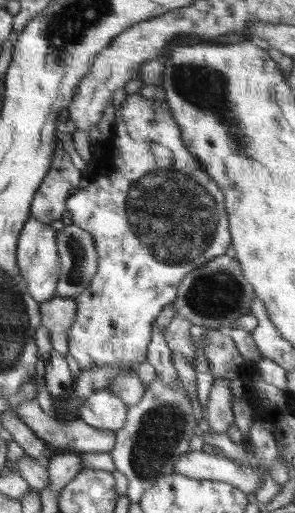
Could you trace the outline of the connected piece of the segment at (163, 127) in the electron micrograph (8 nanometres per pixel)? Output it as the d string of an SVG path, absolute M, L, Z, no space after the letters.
M139 92L128 95L124 103L115 110L115 131L113 136L116 157L108 169L102 174L90 177L90 185L87 188L79 188L76 193L66 200L66 211L70 213L74 225L91 233L96 251L98 252L98 267L90 286L76 297L76 316L74 324L68 330L69 354L74 357L78 367L82 370L104 367L104 365L116 365L116 367L130 367L131 371L144 362L148 353L148 345L152 339L152 325L162 309L166 305L174 307L178 297L178 287L187 273L193 272L197 267L204 265L212 258L225 254L228 245L231 244L231 233L229 232L229 221L225 208L225 199L221 189L216 182L205 172L200 161L194 157L182 143L180 126L174 121L170 106L164 101L154 101L139 95Z

